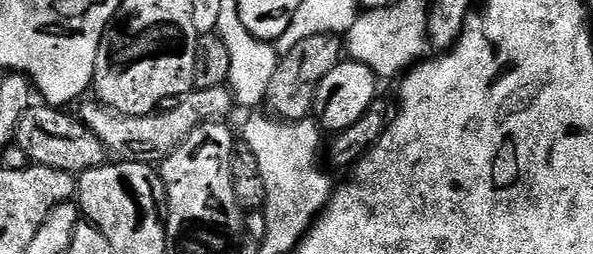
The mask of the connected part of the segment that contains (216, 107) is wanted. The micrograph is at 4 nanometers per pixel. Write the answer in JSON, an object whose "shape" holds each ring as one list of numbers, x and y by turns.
{"shape":[[229,86,212,89,191,89,173,104,171,111,159,110,149,115,125,115,116,109,106,107,97,101,81,104,82,124,96,133,96,137,105,145,111,156,128,163,149,163,160,165,172,152,184,142,192,129,205,123,217,123,229,120,230,110,235,110,234,94]]}

